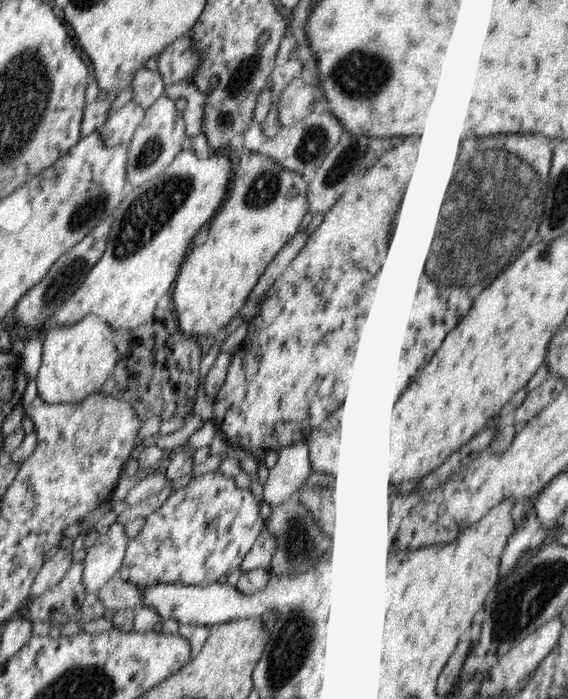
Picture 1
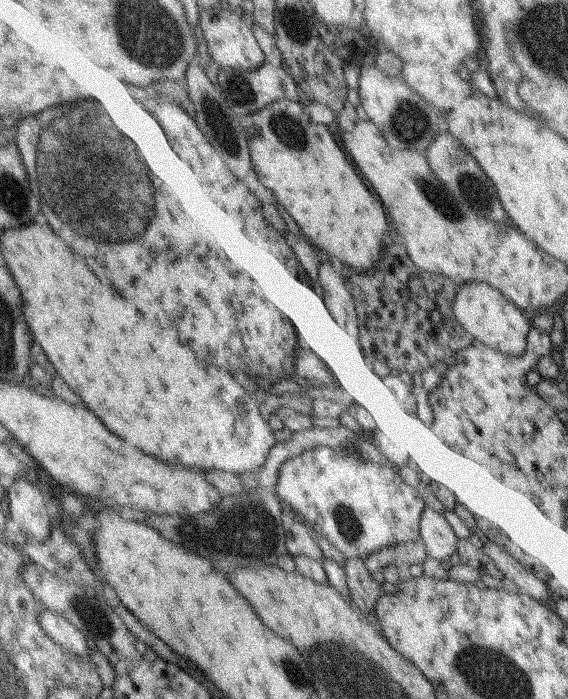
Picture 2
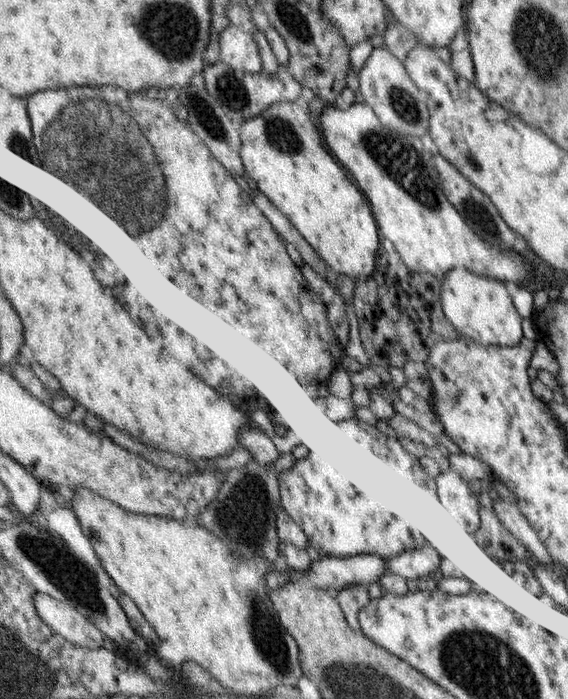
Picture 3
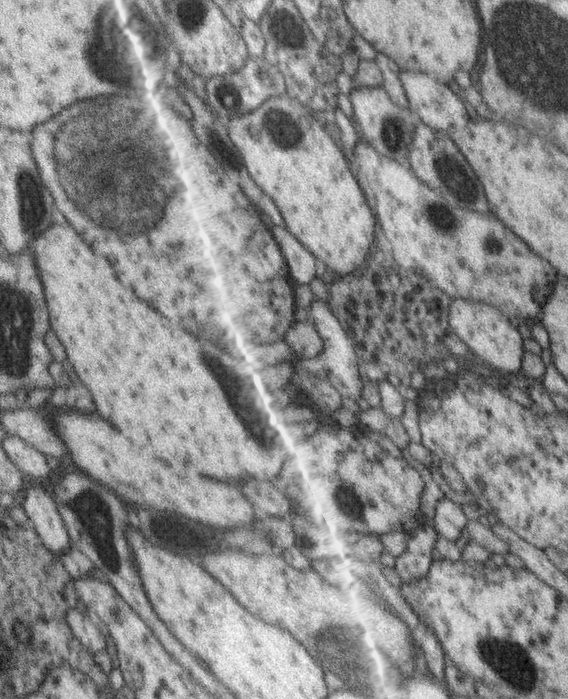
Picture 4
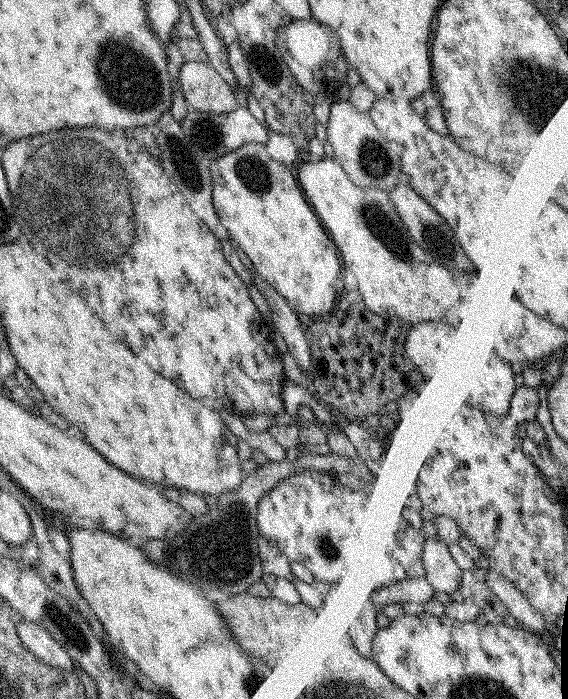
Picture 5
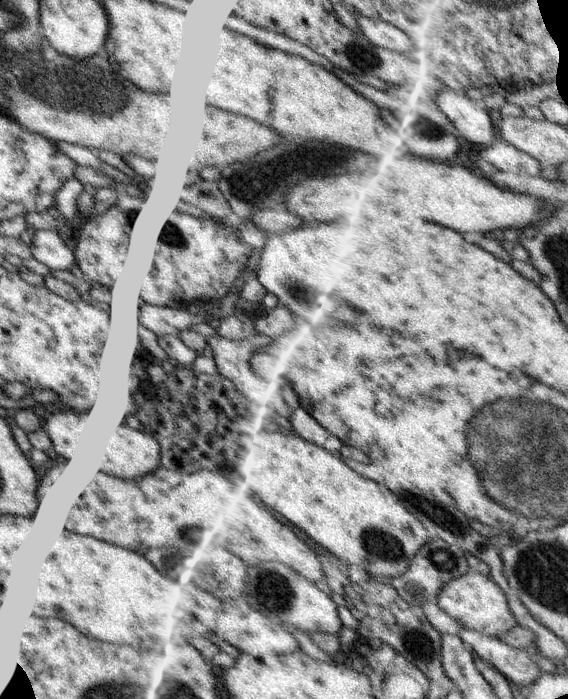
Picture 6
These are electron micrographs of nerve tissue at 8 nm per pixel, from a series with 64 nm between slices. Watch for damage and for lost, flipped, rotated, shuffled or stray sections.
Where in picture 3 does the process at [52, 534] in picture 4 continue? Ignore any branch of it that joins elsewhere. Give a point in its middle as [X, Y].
[27, 490]

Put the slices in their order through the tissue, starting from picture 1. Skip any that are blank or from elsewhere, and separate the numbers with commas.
1, 3, 5, 2, 6, 4

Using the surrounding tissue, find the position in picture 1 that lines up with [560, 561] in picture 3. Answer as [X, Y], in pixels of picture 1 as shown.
[1, 619]

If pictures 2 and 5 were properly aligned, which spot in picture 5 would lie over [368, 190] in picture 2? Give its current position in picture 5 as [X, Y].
[328, 233]

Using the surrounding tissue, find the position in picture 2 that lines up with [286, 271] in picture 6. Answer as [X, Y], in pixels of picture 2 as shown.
[252, 439]

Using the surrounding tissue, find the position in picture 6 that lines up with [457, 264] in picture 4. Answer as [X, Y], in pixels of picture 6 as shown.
[161, 498]

